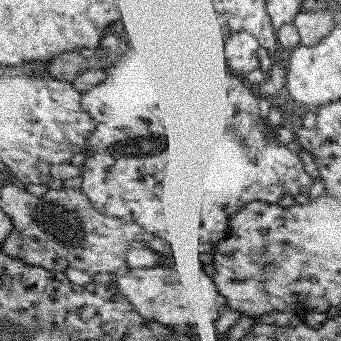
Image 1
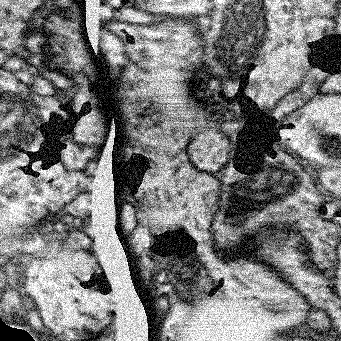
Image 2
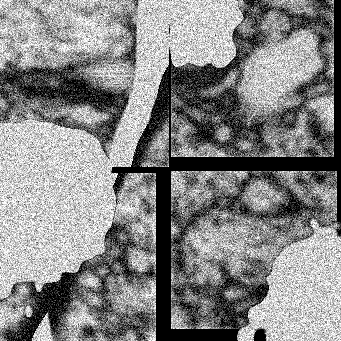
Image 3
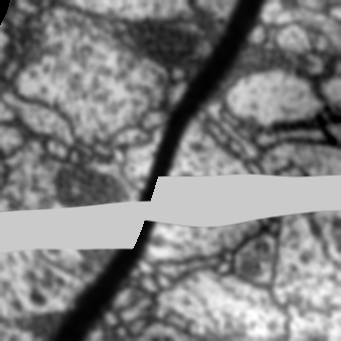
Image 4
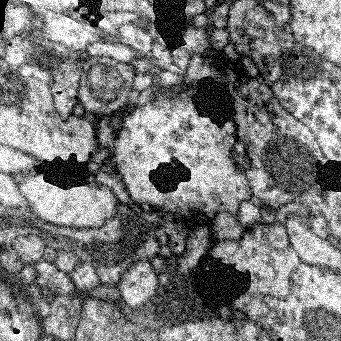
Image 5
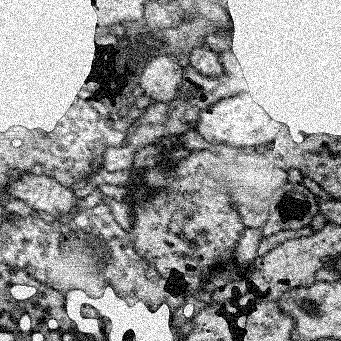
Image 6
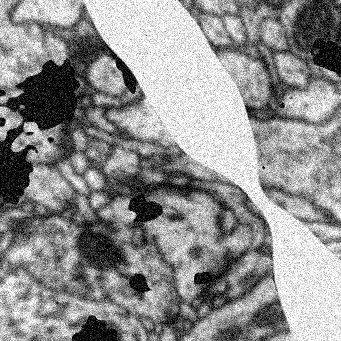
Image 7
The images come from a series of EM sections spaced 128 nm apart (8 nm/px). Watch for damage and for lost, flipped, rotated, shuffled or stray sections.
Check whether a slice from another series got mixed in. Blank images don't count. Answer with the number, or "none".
2

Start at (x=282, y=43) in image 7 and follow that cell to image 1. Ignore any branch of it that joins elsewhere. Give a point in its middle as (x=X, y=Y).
(x=311, y=27)

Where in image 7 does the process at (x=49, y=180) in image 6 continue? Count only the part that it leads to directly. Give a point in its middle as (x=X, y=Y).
(x=46, y=184)

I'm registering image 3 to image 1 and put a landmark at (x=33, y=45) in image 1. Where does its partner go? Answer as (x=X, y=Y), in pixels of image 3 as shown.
(x=34, y=52)

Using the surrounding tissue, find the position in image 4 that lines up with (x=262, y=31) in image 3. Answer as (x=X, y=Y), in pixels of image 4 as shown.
(x=278, y=42)

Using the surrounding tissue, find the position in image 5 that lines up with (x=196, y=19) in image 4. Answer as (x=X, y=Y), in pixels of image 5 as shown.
(x=165, y=326)

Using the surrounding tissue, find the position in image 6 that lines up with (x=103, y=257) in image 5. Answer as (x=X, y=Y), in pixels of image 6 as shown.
(x=208, y=81)

